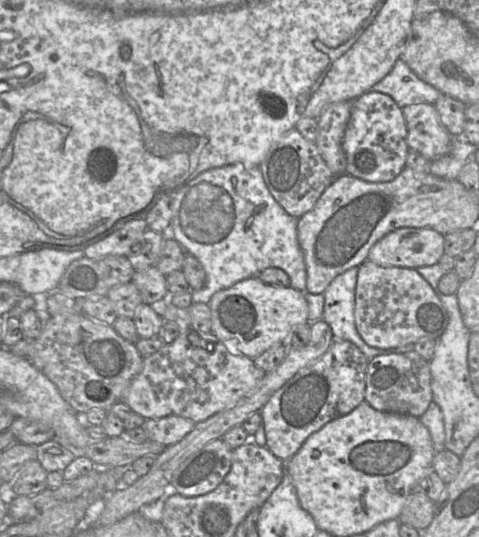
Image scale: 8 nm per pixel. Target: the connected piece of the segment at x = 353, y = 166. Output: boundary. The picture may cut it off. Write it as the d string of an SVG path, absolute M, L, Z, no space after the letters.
M377 91L362 94L352 102L342 147L347 160L345 174L367 182L392 181L406 167L409 152L402 108L387 94Z

